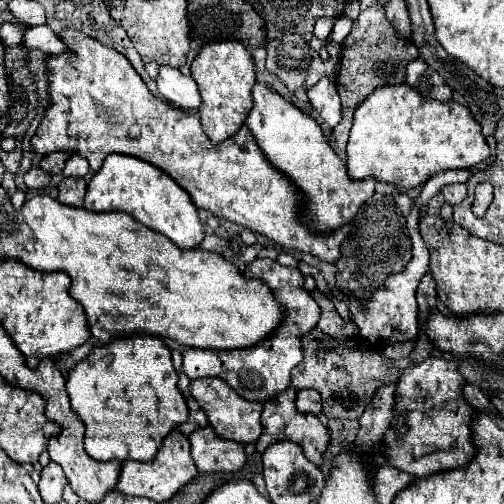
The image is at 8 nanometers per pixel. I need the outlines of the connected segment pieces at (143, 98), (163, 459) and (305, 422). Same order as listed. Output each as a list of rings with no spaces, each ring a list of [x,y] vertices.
[[[63,28],[57,36],[67,46],[67,52],[45,56],[49,106],[31,138],[31,152],[49,156],[69,150],[87,158],[95,172],[111,152],[141,158],[161,168],[187,190],[197,208],[259,232],[285,248],[303,250],[327,262],[335,262],[341,256],[339,248],[349,228],[345,226],[335,234],[321,236],[311,234],[299,224],[301,200],[297,188],[271,168],[247,126],[227,142],[213,146],[201,120],[153,96],[131,62],[115,48],[97,42],[77,28]]]
[[[173,430],[171,434],[165,436],[165,440],[163,440],[163,444],[157,450],[153,460],[149,460],[149,462],[123,462],[121,474],[119,474],[119,484],[115,488],[127,496],[143,496],[143,498],[151,498],[155,502],[165,502],[183,484],[187,484],[195,474],[197,474],[197,468],[191,460],[187,438],[179,430]]]
[[[293,412],[291,416],[285,416],[283,428],[277,436],[271,436],[267,432],[263,432],[259,436],[259,440],[255,442],[257,452],[263,452],[277,440],[291,440],[291,442],[299,444],[303,448],[305,458],[319,466],[321,452],[325,450],[325,446],[329,442],[329,430],[321,424],[321,420],[317,416]]]

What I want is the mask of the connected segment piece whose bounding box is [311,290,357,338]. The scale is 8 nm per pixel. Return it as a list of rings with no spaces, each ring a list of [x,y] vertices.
[[[313,290],[311,296],[313,296],[313,300],[319,304],[319,308],[321,308],[321,318],[319,318],[319,322],[317,322],[317,328],[319,328],[321,332],[325,332],[325,334],[329,334],[329,336],[333,336],[333,338],[351,338],[351,336],[357,334],[357,326],[355,326],[353,322],[345,322],[345,320],[337,314],[333,302],[331,302],[323,292]]]

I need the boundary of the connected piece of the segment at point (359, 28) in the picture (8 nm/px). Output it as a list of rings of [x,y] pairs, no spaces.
[[[373,4],[367,10],[363,10],[357,20],[353,20],[353,28],[349,36],[343,40],[343,50],[341,50],[341,62],[339,62],[339,72],[335,76],[335,86],[337,94],[341,98],[343,106],[343,118],[341,124],[335,126],[333,136],[337,142],[337,148],[345,148],[347,136],[353,124],[353,112],[359,102],[363,102],[375,88],[387,86],[387,84],[403,84],[405,82],[405,68],[409,62],[417,58],[417,48],[411,44],[411,40],[403,40],[395,36],[395,30],[391,28],[385,8],[381,4]]]

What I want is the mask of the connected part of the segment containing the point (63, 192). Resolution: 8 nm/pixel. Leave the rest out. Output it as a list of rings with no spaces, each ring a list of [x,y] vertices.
[[[63,178],[59,184],[59,202],[67,204],[67,206],[83,206],[83,198],[85,198],[85,190],[87,190],[87,182],[83,178]]]

